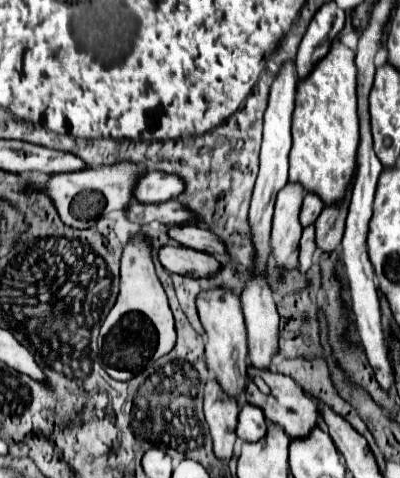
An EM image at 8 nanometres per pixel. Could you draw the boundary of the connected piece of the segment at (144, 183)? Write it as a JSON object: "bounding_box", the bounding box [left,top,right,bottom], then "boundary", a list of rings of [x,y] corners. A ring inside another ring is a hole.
{"bounding_box":[133,171,185,203],"boundary":[[[145,171],[133,189],[133,197],[141,203],[163,203],[175,199],[185,189],[183,181],[175,175],[161,171]]]}

